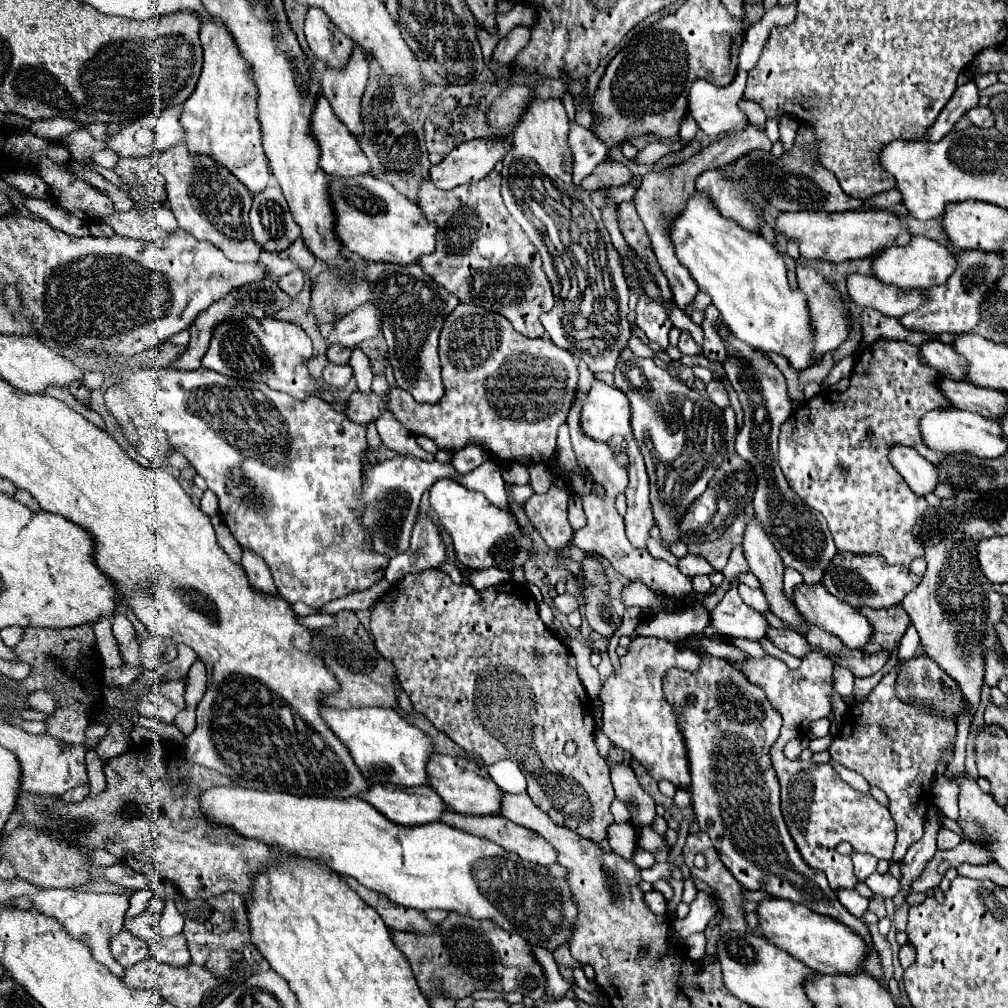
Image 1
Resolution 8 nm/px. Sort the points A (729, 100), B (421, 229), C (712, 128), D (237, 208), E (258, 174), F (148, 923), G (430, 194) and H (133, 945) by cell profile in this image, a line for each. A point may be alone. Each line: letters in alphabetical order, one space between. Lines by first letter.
A C
B
D
E
F
G
H

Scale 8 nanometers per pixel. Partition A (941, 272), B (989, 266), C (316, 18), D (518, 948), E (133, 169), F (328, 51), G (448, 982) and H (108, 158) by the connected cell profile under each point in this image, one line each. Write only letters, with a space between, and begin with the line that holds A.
A
B
C F
D G
E
H

